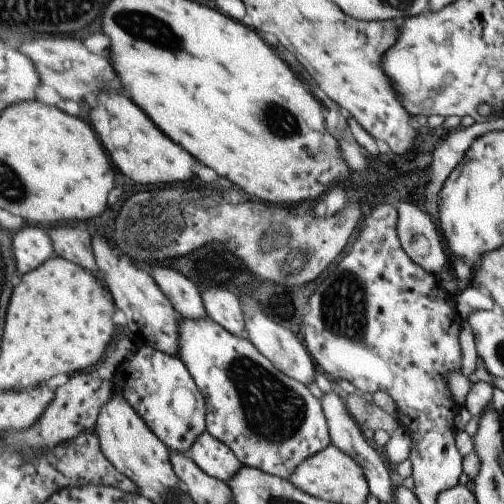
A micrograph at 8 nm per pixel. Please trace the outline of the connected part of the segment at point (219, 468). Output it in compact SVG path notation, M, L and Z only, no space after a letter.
M207 430L190 448L189 455L206 473L226 483L233 480L243 466L230 445L215 438Z

